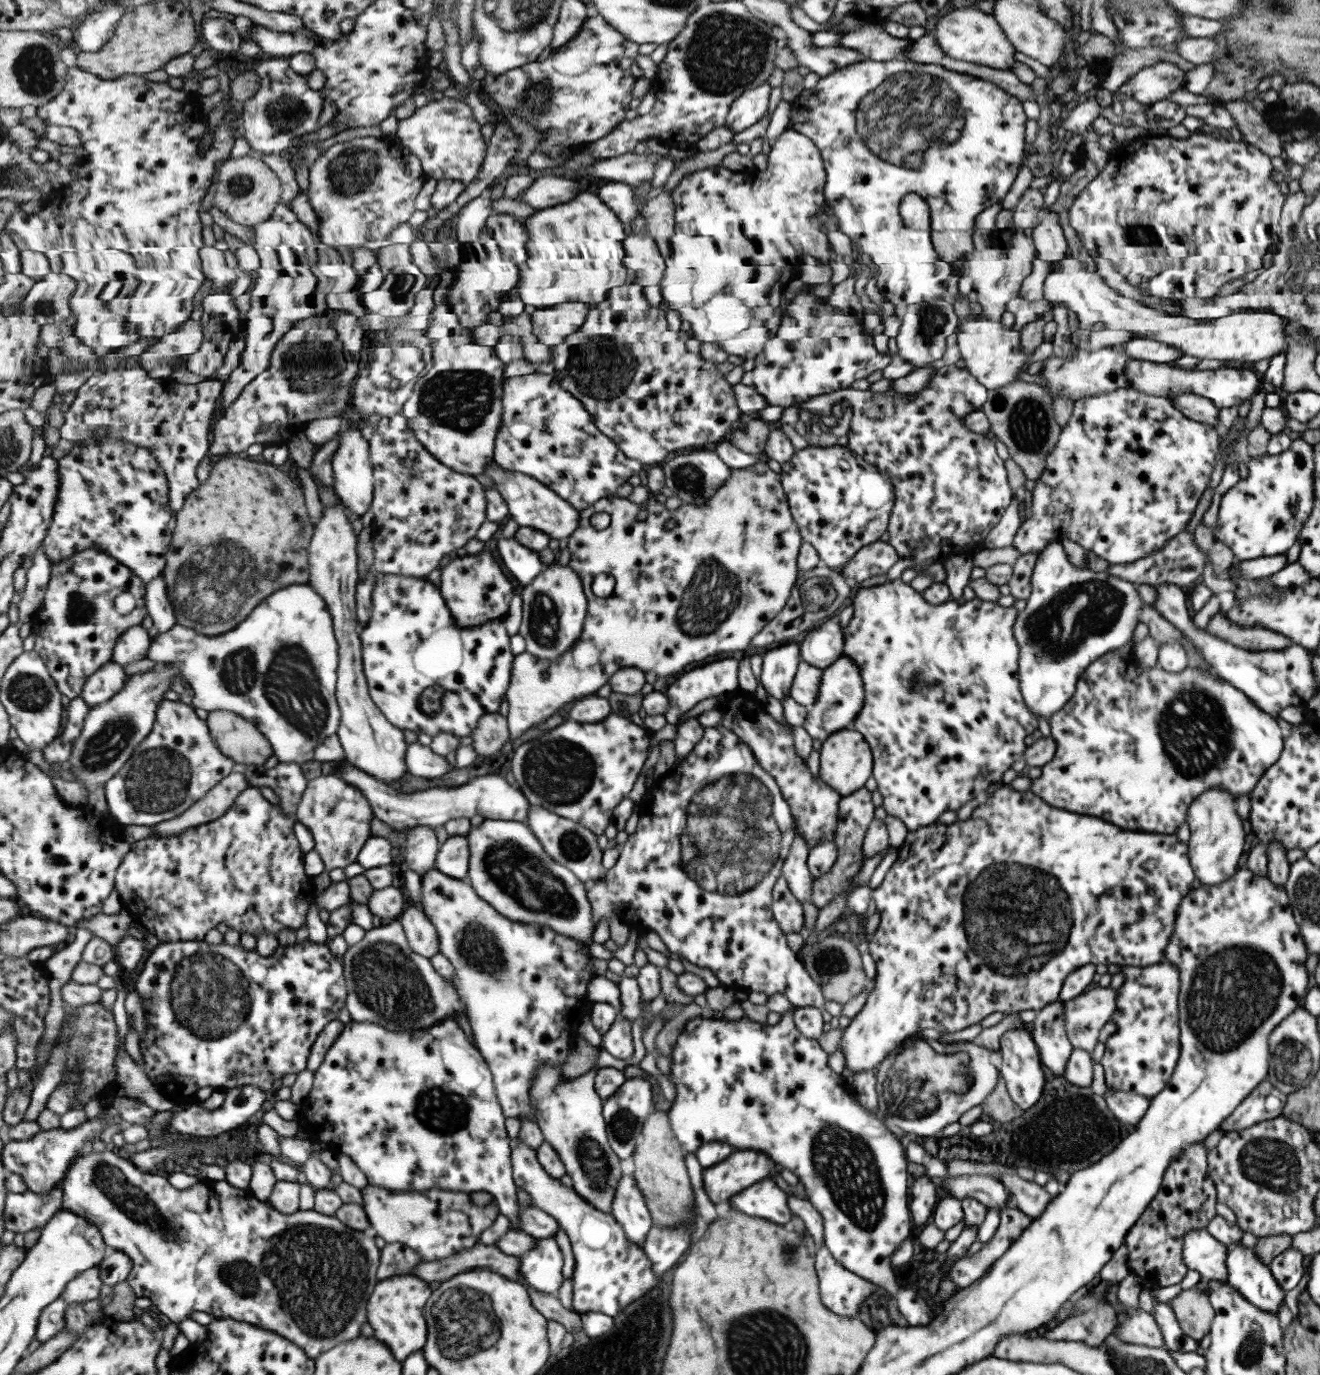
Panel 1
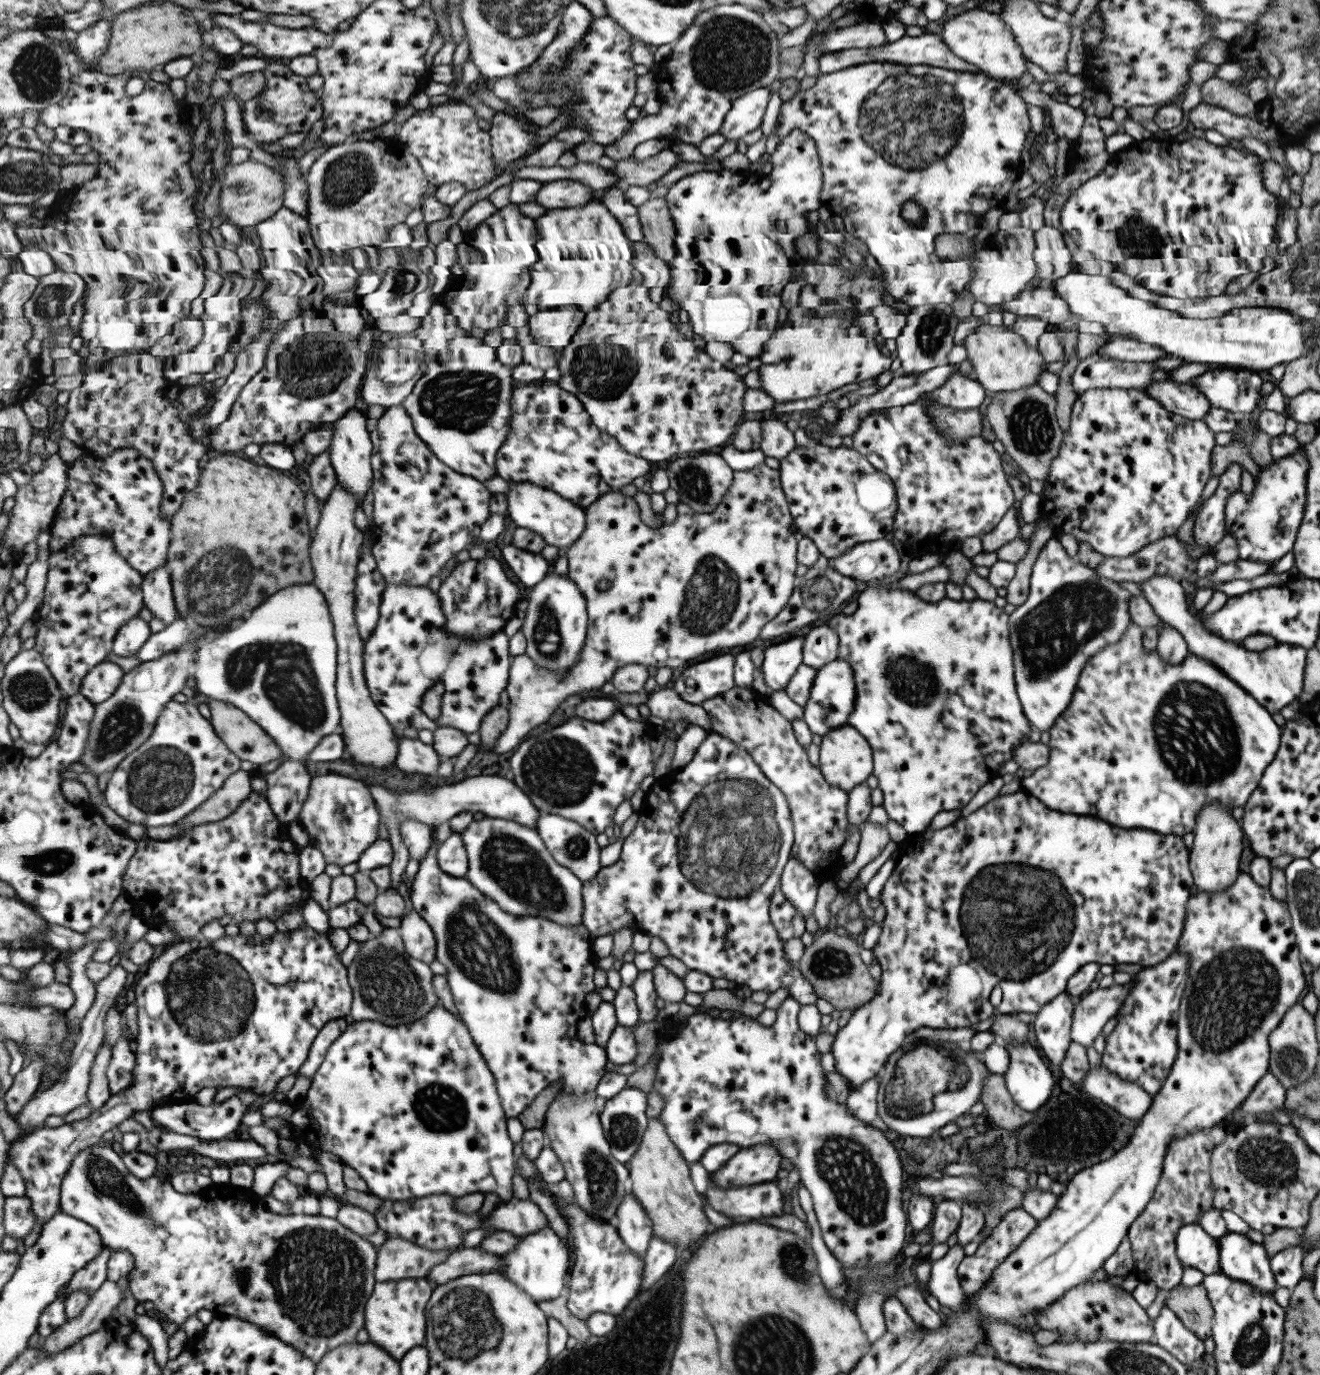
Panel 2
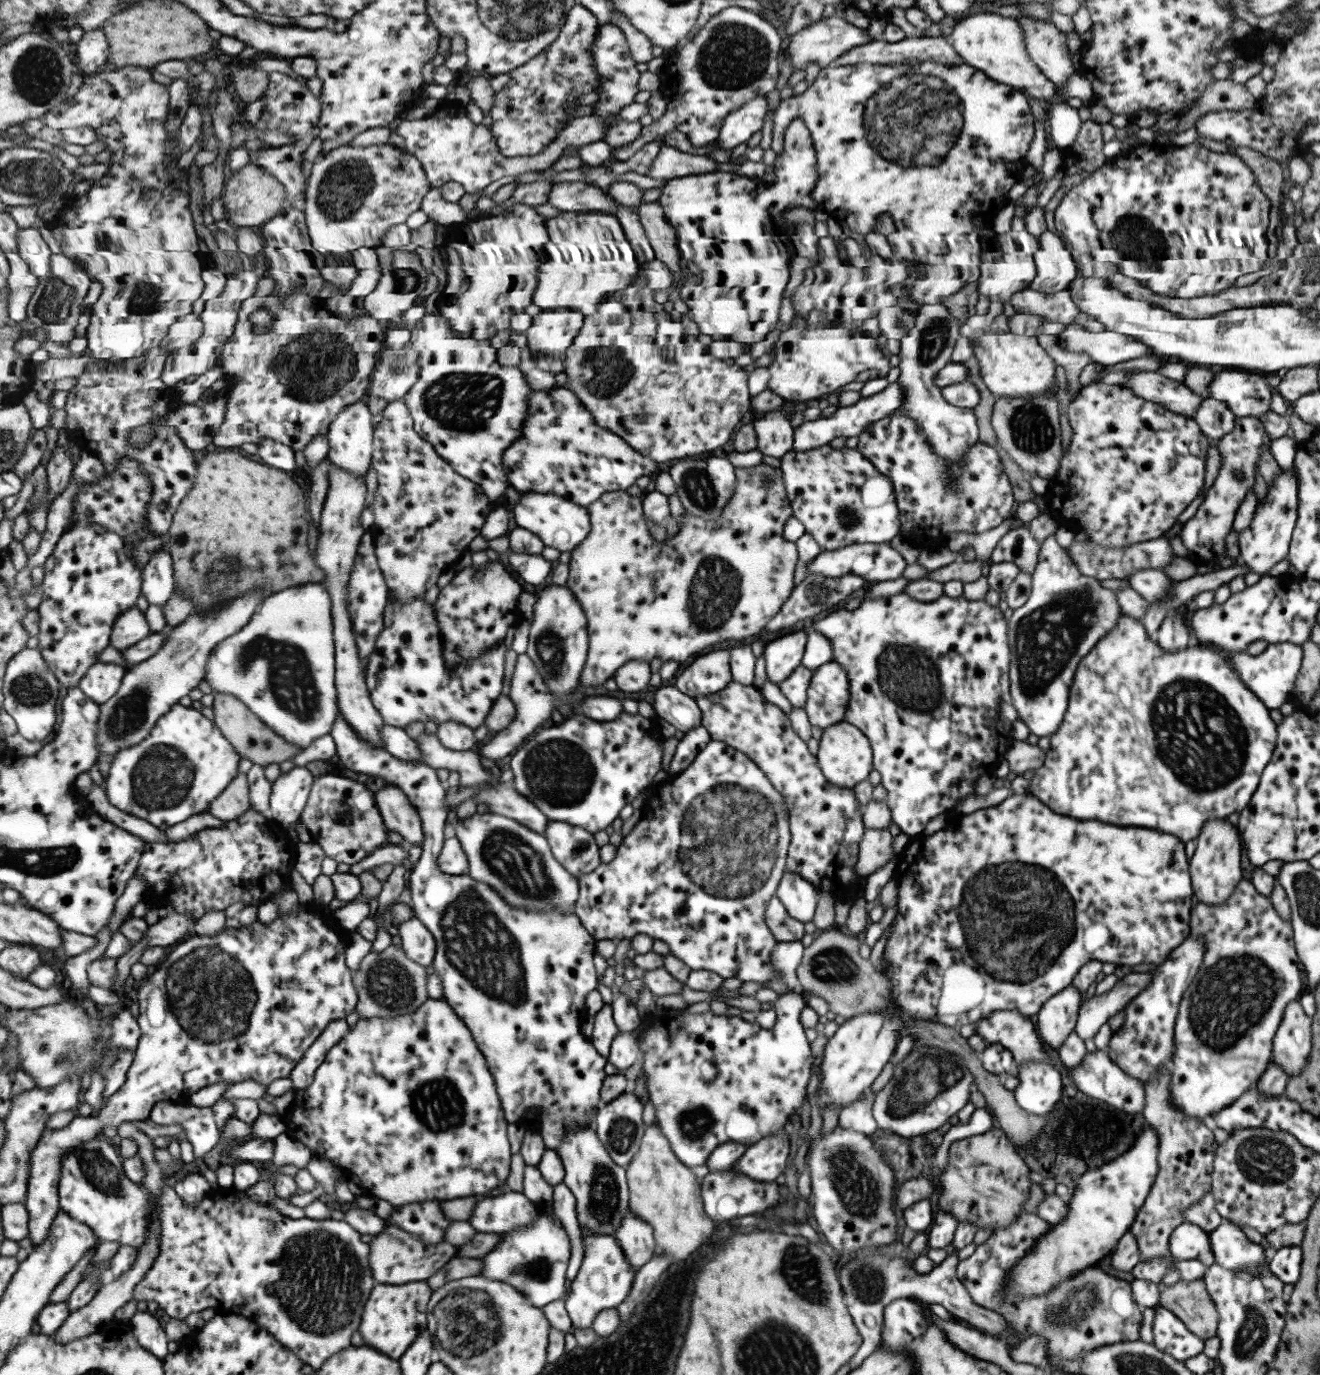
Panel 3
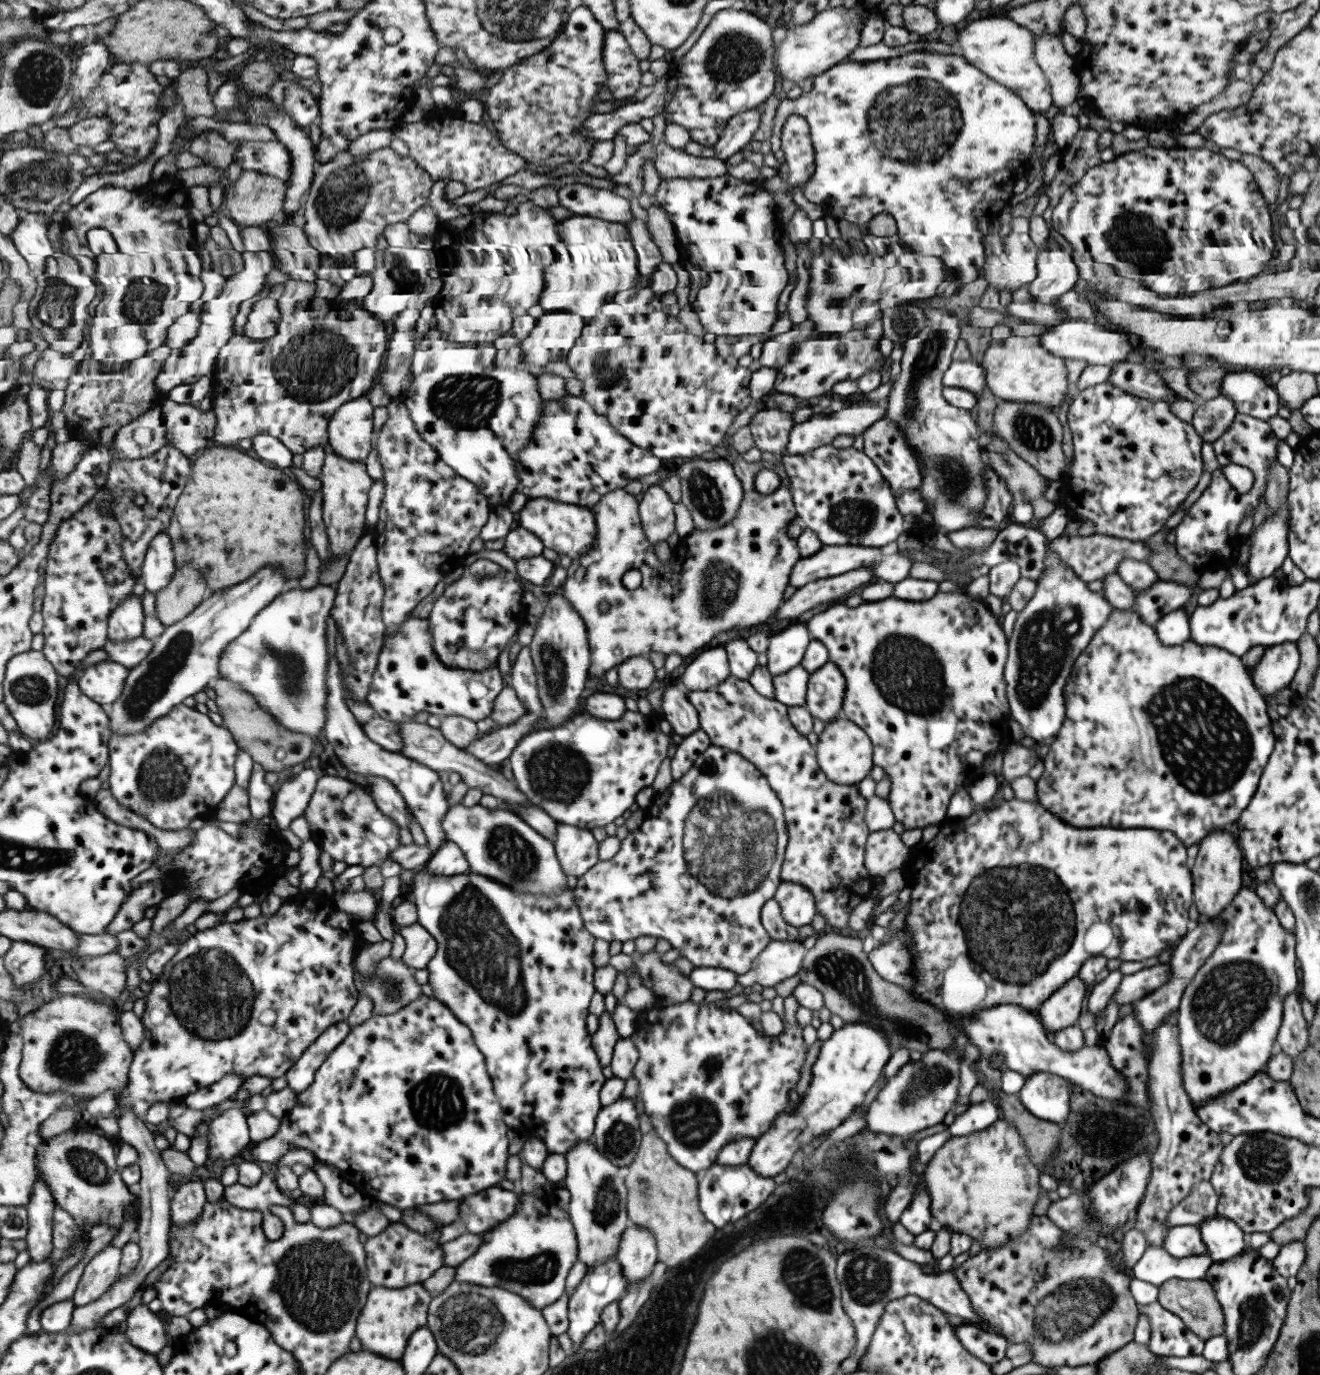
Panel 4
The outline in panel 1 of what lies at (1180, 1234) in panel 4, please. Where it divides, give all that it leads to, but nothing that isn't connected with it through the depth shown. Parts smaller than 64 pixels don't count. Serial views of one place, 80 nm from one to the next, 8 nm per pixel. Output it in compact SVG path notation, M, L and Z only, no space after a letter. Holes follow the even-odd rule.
M1205 1229L1193 1230L1183 1235L1181 1260L1189 1270L1195 1270L1204 1281L1224 1281L1226 1246L1207 1234Z

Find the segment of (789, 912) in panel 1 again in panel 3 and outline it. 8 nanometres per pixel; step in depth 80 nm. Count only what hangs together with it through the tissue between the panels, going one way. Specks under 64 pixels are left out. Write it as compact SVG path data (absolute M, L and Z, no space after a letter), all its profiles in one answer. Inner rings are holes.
M776 896L767 902L764 921L776 942L799 941L804 935L803 923L792 919Z

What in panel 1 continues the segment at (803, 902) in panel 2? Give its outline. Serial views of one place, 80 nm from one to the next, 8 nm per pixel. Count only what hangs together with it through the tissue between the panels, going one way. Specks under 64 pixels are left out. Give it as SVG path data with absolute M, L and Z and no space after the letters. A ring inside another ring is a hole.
M794 821L794 837L792 838L792 843L790 844L790 849L788 850L785 860L781 865L780 875L783 876L785 884L787 884L787 889L791 891L791 894L803 904L805 900L810 900L810 892L813 886L813 877L809 874L807 870L807 865L805 864L805 859L808 852L808 846L806 845L806 840L804 836L797 830L795 830L795 821Z

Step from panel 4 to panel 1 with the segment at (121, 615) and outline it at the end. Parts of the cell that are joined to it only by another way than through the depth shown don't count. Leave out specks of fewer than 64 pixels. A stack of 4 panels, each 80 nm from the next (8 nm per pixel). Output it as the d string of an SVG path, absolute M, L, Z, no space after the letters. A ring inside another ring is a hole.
M138 624L137 626L131 627L120 638L120 642L117 643L112 660L122 667L133 662L139 662L144 658L148 658L151 645L152 640L151 636L149 636L149 631Z

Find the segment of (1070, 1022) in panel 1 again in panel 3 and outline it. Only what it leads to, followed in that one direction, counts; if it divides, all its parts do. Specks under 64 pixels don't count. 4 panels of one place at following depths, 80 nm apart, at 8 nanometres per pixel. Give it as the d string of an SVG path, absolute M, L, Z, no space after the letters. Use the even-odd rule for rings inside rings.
M1150 972L1128 973L1119 977L1107 992L1092 995L1080 1002L1074 1024L1075 1034L1081 1040L1093 1038L1101 1024L1122 1010L1140 990L1150 981Z

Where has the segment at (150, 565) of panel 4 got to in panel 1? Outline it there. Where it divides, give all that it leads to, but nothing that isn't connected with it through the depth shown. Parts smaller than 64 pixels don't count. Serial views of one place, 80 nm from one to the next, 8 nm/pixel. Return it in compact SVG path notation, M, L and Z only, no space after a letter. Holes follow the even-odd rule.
M164 576L150 582L147 587L146 605L158 634L169 632L178 622L175 607L169 600L169 590Z

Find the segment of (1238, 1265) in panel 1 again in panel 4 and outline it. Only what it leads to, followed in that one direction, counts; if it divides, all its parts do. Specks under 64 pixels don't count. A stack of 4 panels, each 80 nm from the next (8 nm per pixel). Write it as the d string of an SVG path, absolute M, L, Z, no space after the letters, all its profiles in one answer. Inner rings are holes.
M1217 1214L1211 1219L1203 1219L1197 1225L1201 1242L1213 1263L1233 1259L1243 1253L1247 1246L1247 1236L1231 1222Z

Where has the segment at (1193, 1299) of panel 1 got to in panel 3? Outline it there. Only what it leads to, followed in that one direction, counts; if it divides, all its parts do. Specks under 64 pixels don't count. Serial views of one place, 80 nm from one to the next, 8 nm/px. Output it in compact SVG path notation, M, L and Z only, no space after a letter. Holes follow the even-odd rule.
M1179 1280L1160 1288L1157 1304L1169 1309L1201 1341L1216 1336L1217 1311L1202 1280Z

